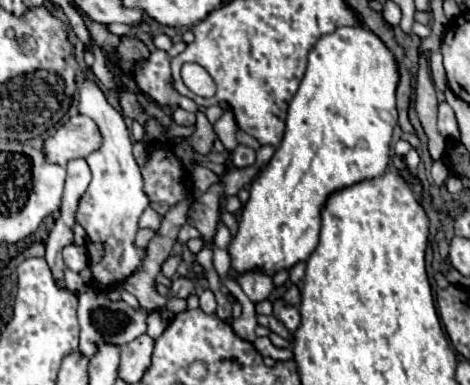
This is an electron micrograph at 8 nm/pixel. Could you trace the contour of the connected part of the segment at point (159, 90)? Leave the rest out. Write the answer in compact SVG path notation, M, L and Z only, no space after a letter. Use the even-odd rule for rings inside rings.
M154 49L148 61L140 61L136 65L136 83L142 93L160 105L178 105L186 111L196 111L194 101L178 97L178 93L170 89L170 57L166 51Z

